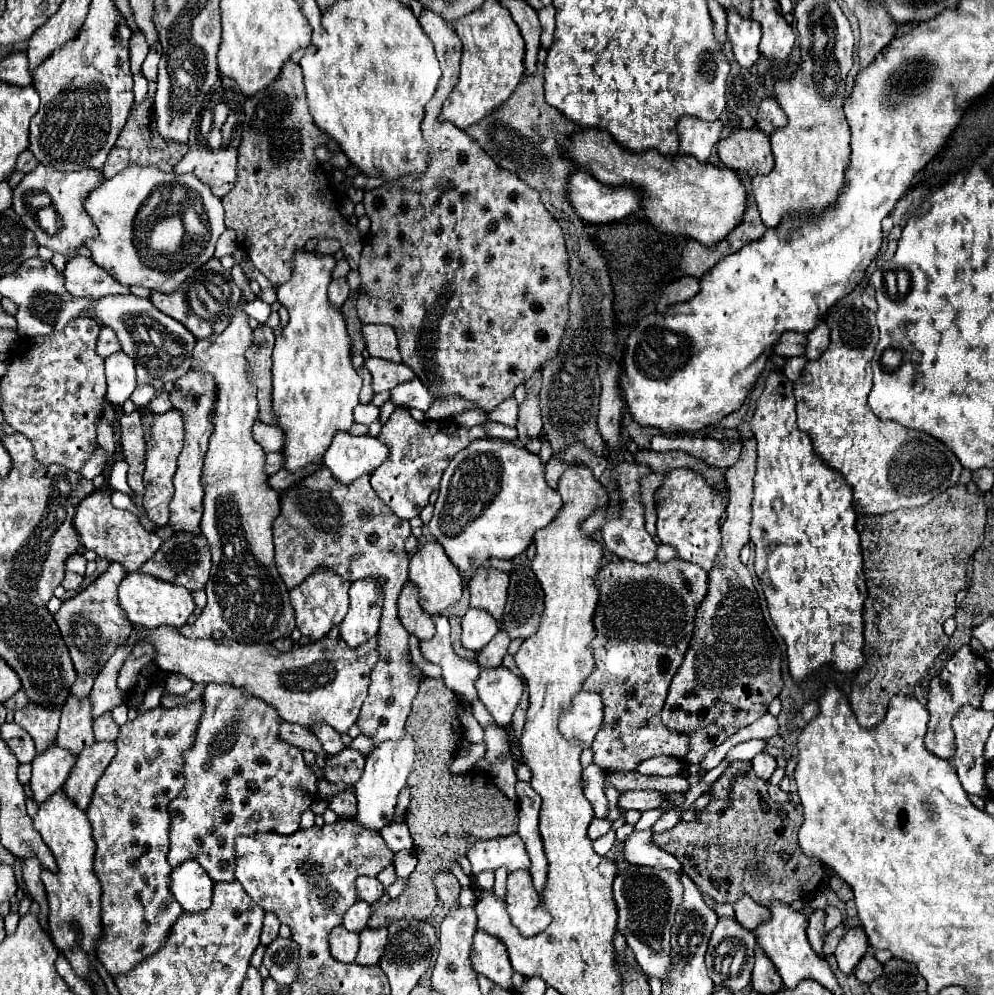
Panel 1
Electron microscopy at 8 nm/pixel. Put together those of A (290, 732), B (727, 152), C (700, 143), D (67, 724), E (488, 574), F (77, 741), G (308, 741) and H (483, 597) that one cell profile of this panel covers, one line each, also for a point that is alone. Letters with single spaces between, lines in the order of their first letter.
A G
B
C
D F
E H

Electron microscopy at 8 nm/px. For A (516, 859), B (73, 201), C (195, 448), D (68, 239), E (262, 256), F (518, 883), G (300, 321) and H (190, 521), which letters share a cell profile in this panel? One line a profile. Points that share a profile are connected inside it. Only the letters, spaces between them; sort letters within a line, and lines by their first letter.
A
B D
C H
E
F
G

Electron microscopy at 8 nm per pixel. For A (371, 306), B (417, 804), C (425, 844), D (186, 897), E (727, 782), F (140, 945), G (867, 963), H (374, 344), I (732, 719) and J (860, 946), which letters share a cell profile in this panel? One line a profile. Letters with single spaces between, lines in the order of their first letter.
A
B C
D
E
F
G
H
I
J

